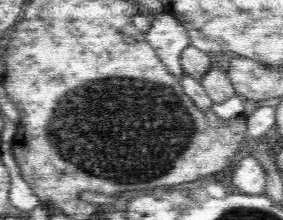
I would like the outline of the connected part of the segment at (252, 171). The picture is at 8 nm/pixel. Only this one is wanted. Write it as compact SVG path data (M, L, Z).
M248 154L237 158L233 164L231 183L238 193L264 194L267 184L267 173L261 163Z

